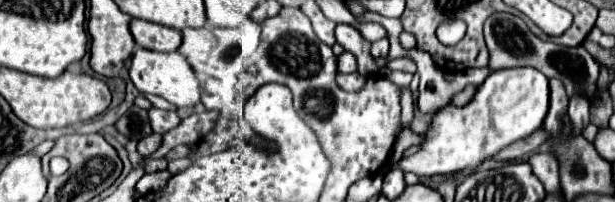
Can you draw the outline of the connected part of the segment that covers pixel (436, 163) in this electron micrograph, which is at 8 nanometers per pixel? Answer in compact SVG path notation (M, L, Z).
M533 67L493 71L465 107L459 109L455 105L449 105L433 117L429 137L419 153L403 157L391 167L413 171L419 177L433 177L435 173L457 173L461 169L467 169L471 173L475 167L491 159L507 145L537 131L543 125L547 109L549 79L541 71Z

